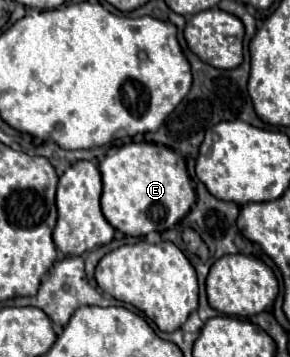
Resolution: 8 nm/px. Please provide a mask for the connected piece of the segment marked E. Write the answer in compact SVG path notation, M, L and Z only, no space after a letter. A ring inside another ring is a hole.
M130 142L117 147L99 163L101 171L101 211L105 219L125 235L141 237L149 231L167 231L187 215L195 203L185 157L165 145Z

